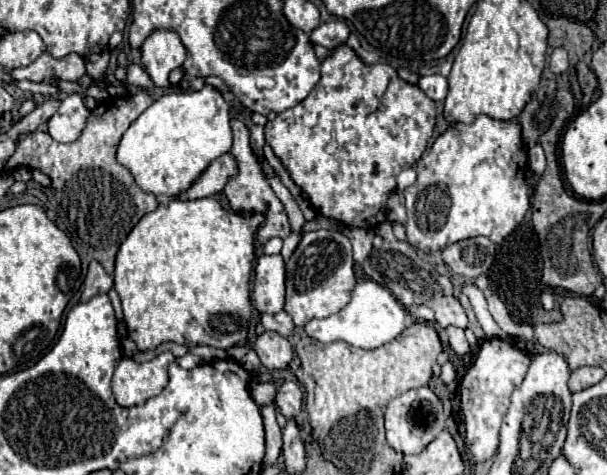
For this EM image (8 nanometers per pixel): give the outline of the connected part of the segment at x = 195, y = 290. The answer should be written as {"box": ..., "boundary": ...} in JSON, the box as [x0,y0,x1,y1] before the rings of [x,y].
{"box":[114,198,264,350],"boundary":[[[202,198],[202,200],[168,200],[166,204],[160,204],[154,212],[146,214],[138,226],[128,234],[126,242],[120,246],[116,254],[116,270],[114,270],[114,288],[122,298],[122,310],[124,310],[124,320],[128,326],[128,336],[136,342],[140,350],[154,350],[162,342],[176,342],[184,344],[188,348],[192,346],[214,346],[214,348],[230,348],[246,340],[248,336],[248,322],[252,320],[252,302],[250,302],[250,276],[252,276],[252,266],[256,260],[254,254],[254,234],[258,226],[264,222],[262,214],[242,214],[242,212],[232,212],[222,208],[222,204],[216,198]]]}

